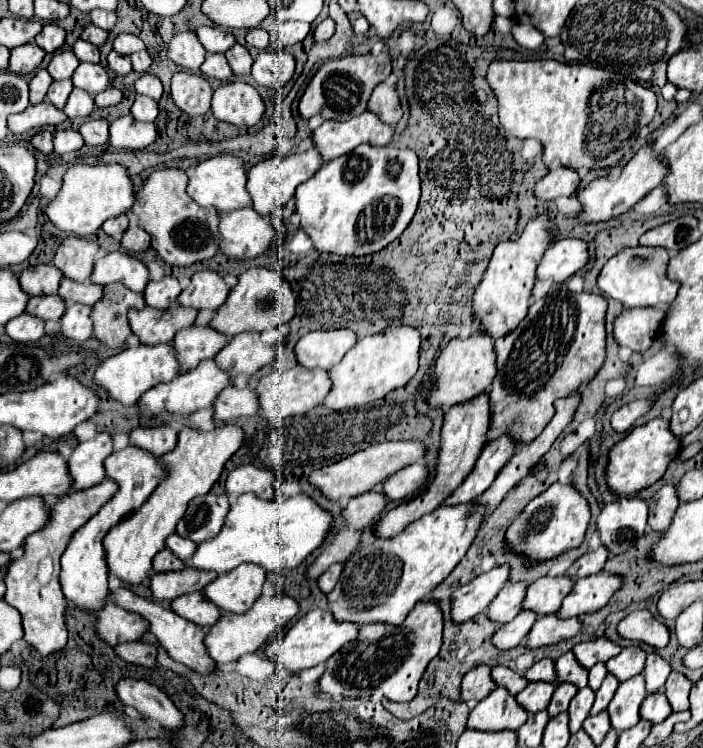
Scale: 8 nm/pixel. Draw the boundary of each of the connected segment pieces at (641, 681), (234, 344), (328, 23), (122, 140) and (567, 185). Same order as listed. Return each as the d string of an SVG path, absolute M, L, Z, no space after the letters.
M643 674L633 676L633 680L625 680L619 684L607 712L611 716L611 726L621 732L627 730L631 726L635 726L641 716L641 700L645 700L647 696L647 688L645 688L645 678Z
M241 332L215 356L215 362L233 376L255 374L265 364L271 364L277 356L273 344L263 344L261 332Z
M327 16L317 28L315 28L315 32L313 32L313 36L315 36L315 42L323 42L323 40L329 40L331 36L333 36L333 32L335 32L335 20L331 18L331 16Z
M131 114L117 118L109 128L109 144L121 150L143 150L157 138L157 128L153 122L133 120Z
M551 168L537 184L535 184L535 196L541 200L555 200L561 196L571 196L577 192L581 184L581 178L577 170L571 168Z

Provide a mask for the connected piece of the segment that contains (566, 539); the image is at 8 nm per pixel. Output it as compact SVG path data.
M551 484L543 494L533 498L519 518L507 530L507 544L515 552L527 554L531 560L555 558L563 552L579 548L591 520L591 508L585 496L573 484Z

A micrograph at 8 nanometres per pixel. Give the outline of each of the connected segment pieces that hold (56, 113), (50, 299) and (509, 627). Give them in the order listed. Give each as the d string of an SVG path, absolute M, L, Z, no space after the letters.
M39 102L39 104L31 104L27 106L21 114L11 114L9 116L9 130L13 134L21 134L25 130L31 128L41 128L41 126L57 126L61 122L65 122L67 116L63 110L53 108L53 104Z
M35 296L27 302L27 312L33 316L39 316L43 320L57 320L63 316L67 304L61 300L61 296Z
M521 610L515 616L515 620L511 620L509 624L501 624L499 626L499 630L493 634L493 644L499 650L509 650L509 648L515 648L515 646L523 644L527 640L529 628L533 626L535 620L537 620L537 614L535 612Z

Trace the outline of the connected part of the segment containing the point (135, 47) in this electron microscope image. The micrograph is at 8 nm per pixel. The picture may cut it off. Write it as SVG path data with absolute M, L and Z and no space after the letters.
M119 34L113 42L113 50L119 52L119 54L127 54L127 56L131 56L131 54L143 50L143 48L145 48L143 40L133 36L133 34Z

